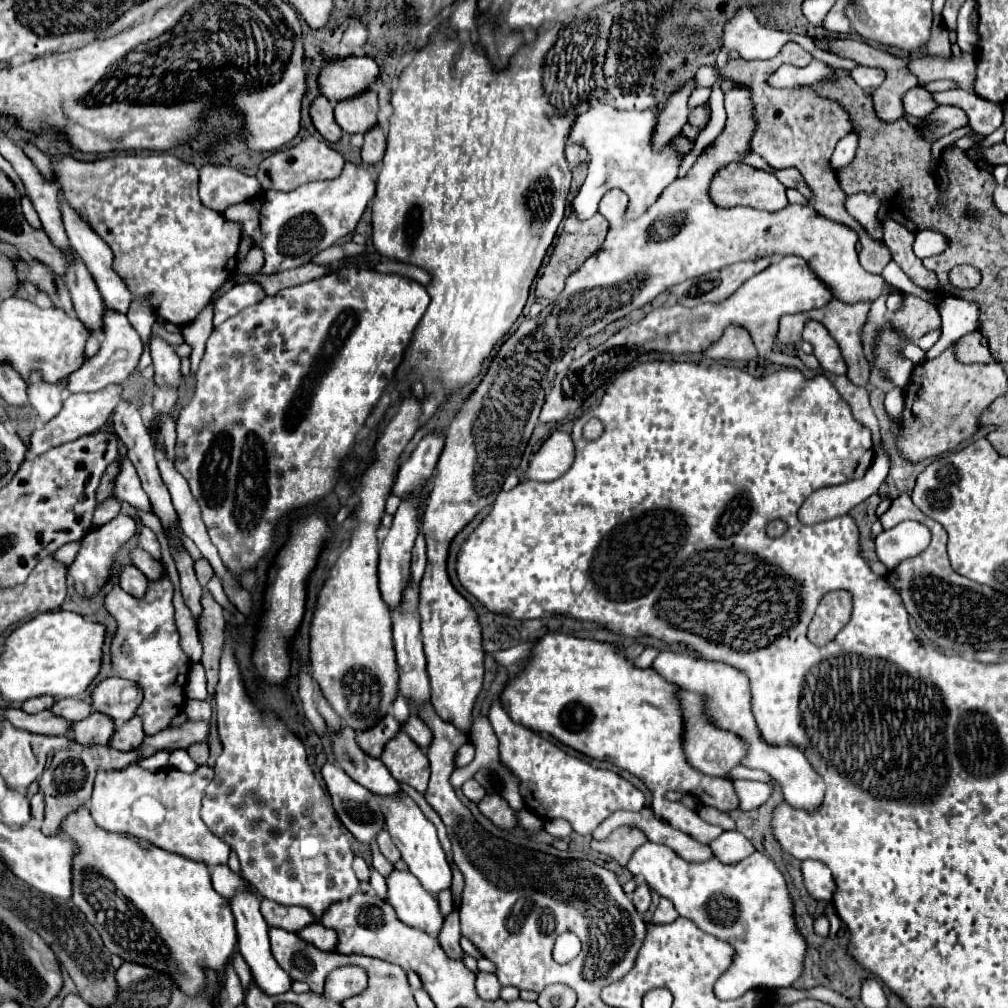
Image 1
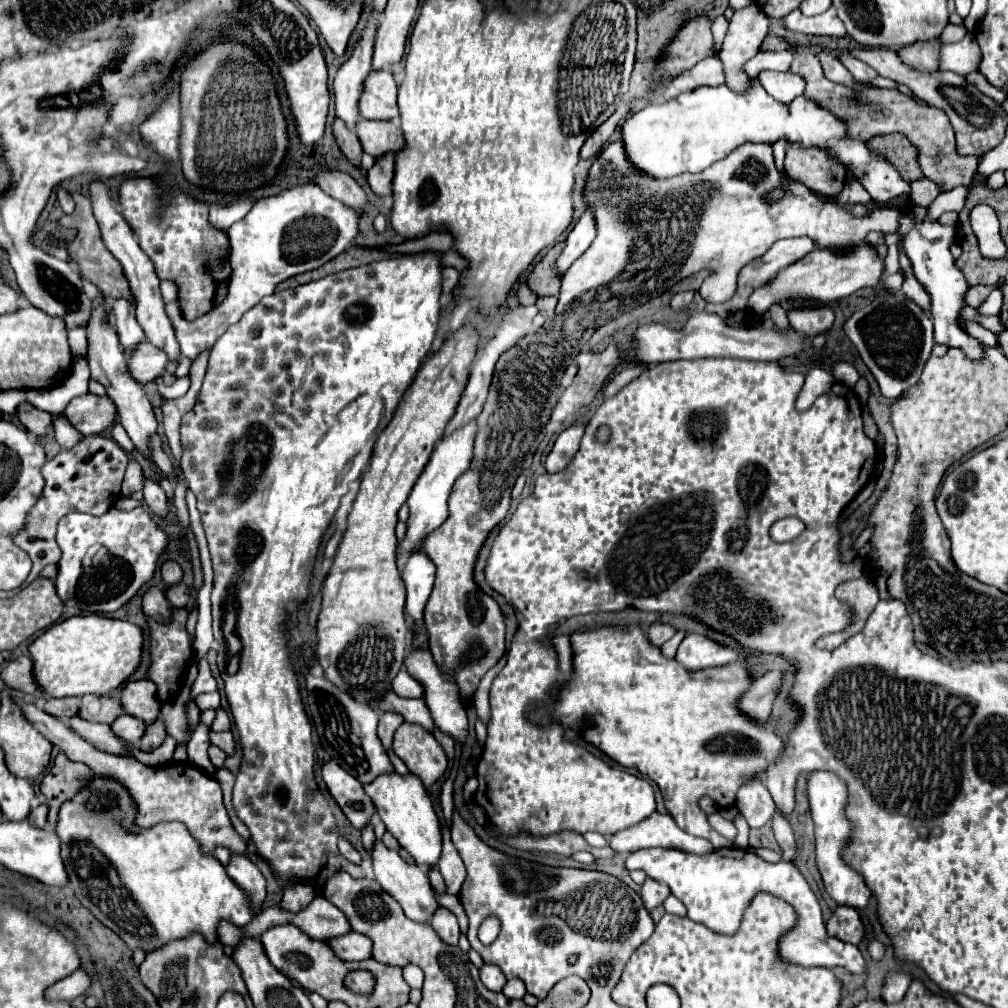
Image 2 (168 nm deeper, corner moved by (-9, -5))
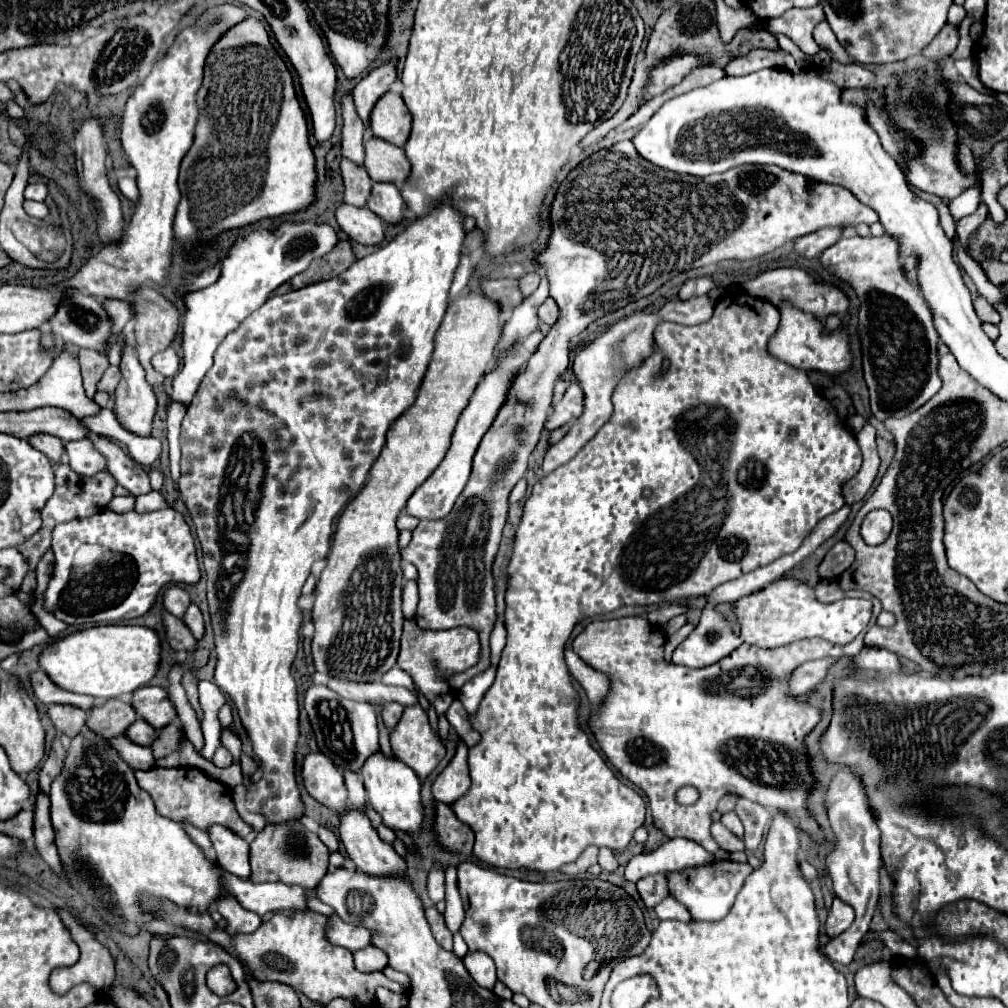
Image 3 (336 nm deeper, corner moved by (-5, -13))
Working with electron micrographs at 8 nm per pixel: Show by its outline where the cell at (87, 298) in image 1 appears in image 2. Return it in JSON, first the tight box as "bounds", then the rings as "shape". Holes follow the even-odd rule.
{"bounds":[87,298,157,458],"shape":[[[95,298],[93,300],[93,320],[89,320],[89,328],[87,328],[87,340],[89,340],[89,368],[91,368],[91,378],[101,382],[107,390],[107,396],[113,400],[115,408],[117,408],[117,416],[119,422],[123,424],[123,428],[127,430],[129,438],[135,442],[135,448],[149,458],[145,452],[145,436],[149,436],[149,432],[157,432],[157,420],[153,414],[153,408],[143,392],[143,388],[129,376],[127,364],[125,364],[125,354],[121,352],[119,340],[117,340],[117,332],[107,324],[107,314],[103,310],[103,298]]]}

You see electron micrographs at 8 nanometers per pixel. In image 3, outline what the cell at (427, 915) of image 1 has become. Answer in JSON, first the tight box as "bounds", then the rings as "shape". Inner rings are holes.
{"bounds":[339,808,407,878],"shape":[[[349,808],[345,814],[341,814],[339,834],[341,834],[341,842],[343,842],[345,850],[347,850],[347,856],[355,862],[357,870],[365,872],[367,876],[401,876],[401,878],[407,878],[405,860],[395,854],[391,844],[385,844],[377,836],[377,830],[371,826],[371,822],[369,822],[369,818],[365,814],[357,812],[355,808]]]}

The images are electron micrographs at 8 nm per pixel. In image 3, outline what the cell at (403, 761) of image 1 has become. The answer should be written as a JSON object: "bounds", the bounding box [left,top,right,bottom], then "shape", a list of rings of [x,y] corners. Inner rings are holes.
{"bounds":[391,706,445,780],"shape":[[[421,706],[405,708],[399,724],[391,732],[391,748],[397,760],[415,770],[425,780],[445,756],[445,746],[431,730]]]}

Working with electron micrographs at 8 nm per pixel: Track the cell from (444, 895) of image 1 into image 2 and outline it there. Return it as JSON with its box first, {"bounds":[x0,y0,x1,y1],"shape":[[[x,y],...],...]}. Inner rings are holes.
{"bounds":[428,869,446,894],"shape":[[[430,869],[428,871],[428,877],[429,877],[431,886],[433,890],[436,892],[436,894],[446,893],[445,882],[438,869]]]}

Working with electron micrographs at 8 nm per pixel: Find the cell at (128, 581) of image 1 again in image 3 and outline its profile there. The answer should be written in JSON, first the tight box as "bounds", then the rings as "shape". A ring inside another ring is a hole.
{"bounds":[161,612,195,652],"shape":[[[163,612],[161,618],[163,618],[167,642],[171,644],[171,648],[175,652],[191,652],[191,650],[195,650],[195,638],[189,632],[189,628],[183,624],[181,618],[177,618],[177,616],[169,614],[169,612]]]}

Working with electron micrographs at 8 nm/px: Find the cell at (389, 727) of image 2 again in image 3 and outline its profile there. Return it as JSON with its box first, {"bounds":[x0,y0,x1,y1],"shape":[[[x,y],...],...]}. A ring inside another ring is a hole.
{"bounds":[381,704,403,730],"shape":[[[387,704],[387,706],[383,708],[383,712],[381,712],[381,720],[383,720],[385,728],[387,728],[387,730],[393,730],[393,728],[397,726],[401,714],[403,714],[403,706],[401,706],[401,704]]]}

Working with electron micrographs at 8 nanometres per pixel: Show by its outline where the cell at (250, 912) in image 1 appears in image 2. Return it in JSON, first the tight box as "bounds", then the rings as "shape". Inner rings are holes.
{"bounds":[227,852,265,912],"shape":[[[231,852],[229,864],[227,864],[229,876],[235,880],[239,888],[245,888],[245,892],[251,894],[255,912],[261,912],[261,904],[265,900],[265,878],[255,862],[251,862],[245,854]]]}

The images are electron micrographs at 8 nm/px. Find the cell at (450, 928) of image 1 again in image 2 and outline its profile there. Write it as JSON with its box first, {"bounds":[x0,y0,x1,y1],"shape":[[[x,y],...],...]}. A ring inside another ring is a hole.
{"bounds":[431,908,459,946],"shape":[[[437,908],[433,912],[431,918],[431,926],[433,930],[439,934],[439,938],[451,946],[457,946],[459,940],[459,924],[457,924],[457,916],[453,912],[449,912],[447,908]]]}

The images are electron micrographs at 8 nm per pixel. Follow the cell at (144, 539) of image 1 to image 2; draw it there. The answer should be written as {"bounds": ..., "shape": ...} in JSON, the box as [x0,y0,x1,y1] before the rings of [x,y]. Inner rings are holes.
{"bounds":[161,560,183,588],"shape":[[[167,560],[163,564],[163,568],[161,568],[161,576],[163,576],[163,586],[169,588],[169,586],[179,584],[183,580],[183,570],[181,570],[181,566],[177,562]]]}

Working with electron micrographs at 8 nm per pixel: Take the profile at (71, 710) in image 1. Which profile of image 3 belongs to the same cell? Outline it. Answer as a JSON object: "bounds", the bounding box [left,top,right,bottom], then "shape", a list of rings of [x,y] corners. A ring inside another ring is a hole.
{"bounds":[87,698,137,738],"shape":[[[117,698],[103,700],[103,702],[97,702],[97,708],[93,708],[93,712],[89,712],[87,728],[91,732],[97,732],[97,736],[113,738],[113,736],[125,734],[125,730],[135,718],[137,714],[131,708],[131,704],[121,702]]]}

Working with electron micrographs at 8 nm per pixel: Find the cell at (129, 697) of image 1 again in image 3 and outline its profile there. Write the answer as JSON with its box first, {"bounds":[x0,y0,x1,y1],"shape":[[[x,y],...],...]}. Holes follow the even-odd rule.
{"bounds":[131,686,177,730],"shape":[[[143,686],[133,694],[131,700],[137,716],[141,716],[145,722],[153,724],[153,728],[161,730],[169,722],[177,718],[177,712],[173,704],[167,698],[167,692],[157,686]]]}

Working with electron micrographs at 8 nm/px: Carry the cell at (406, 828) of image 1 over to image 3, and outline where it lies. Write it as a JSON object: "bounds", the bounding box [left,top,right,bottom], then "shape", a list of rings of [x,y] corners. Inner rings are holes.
{"bounds":[361,752,425,836],"shape":[[[377,752],[365,762],[361,776],[367,790],[367,804],[383,818],[383,824],[409,836],[419,836],[425,816],[421,802],[421,780],[417,780],[417,774],[399,760],[389,760],[381,752]]]}

